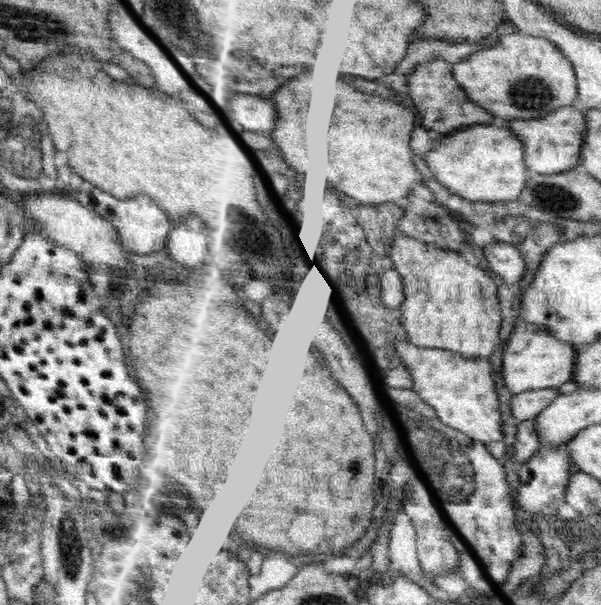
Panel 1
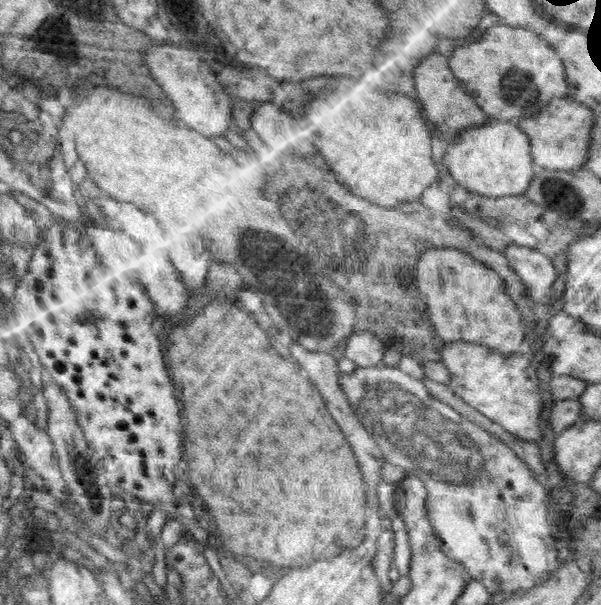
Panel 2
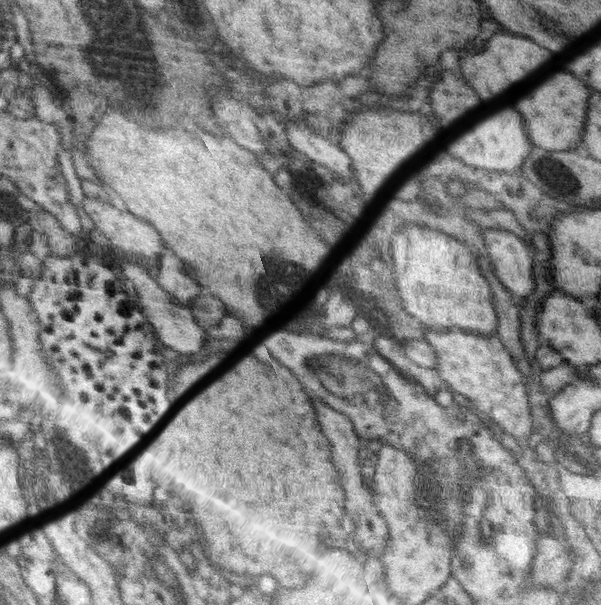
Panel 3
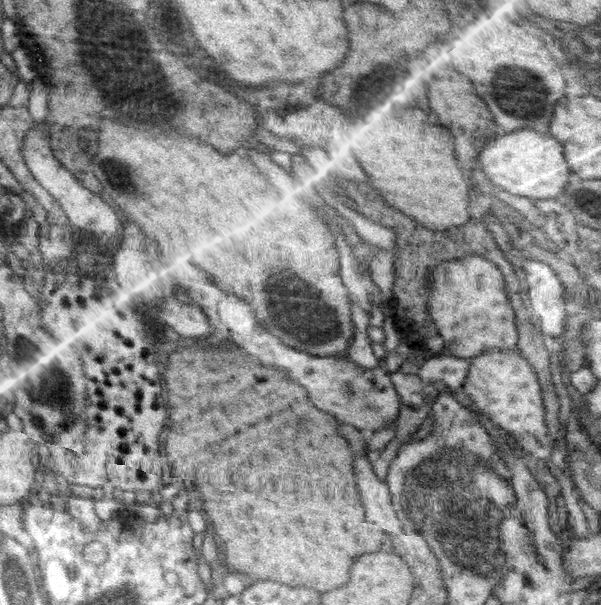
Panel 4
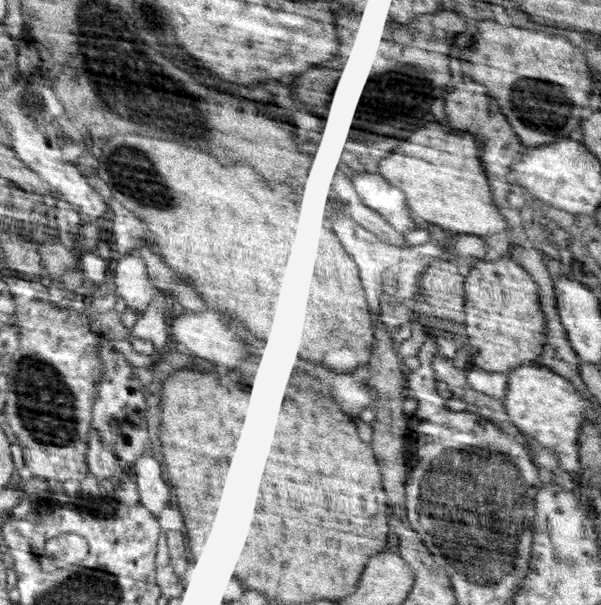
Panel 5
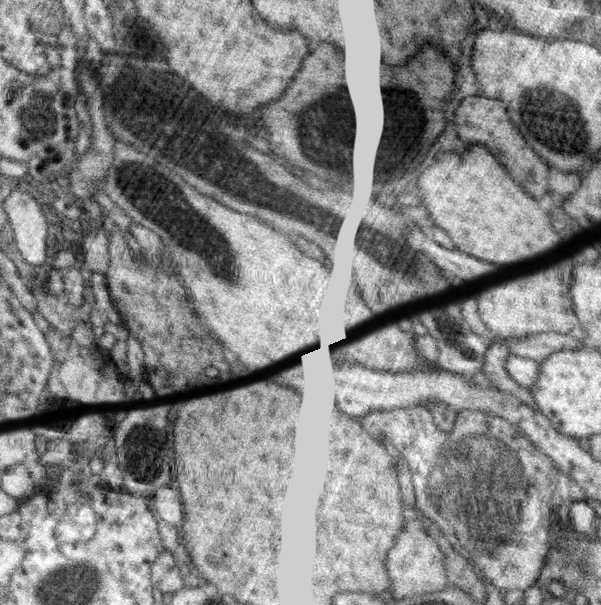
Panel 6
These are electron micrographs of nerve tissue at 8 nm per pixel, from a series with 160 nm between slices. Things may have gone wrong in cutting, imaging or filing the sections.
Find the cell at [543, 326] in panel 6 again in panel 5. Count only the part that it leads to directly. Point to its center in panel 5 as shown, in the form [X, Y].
[505, 327]

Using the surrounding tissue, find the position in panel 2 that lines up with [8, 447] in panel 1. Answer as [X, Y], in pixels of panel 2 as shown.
[37, 444]

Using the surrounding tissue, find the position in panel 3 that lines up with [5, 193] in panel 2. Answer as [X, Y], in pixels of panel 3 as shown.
[6, 198]

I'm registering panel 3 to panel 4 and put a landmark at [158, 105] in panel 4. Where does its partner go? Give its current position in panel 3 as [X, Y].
[179, 119]

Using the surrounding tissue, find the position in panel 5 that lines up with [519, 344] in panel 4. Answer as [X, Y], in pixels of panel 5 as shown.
[540, 356]

